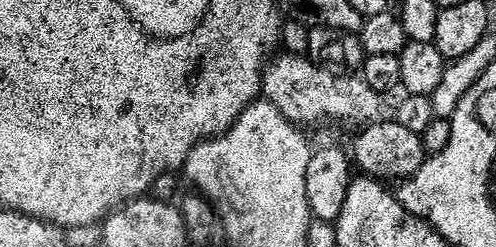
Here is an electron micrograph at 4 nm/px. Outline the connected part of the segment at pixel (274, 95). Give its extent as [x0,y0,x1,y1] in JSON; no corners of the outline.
[261,51,384,126]

